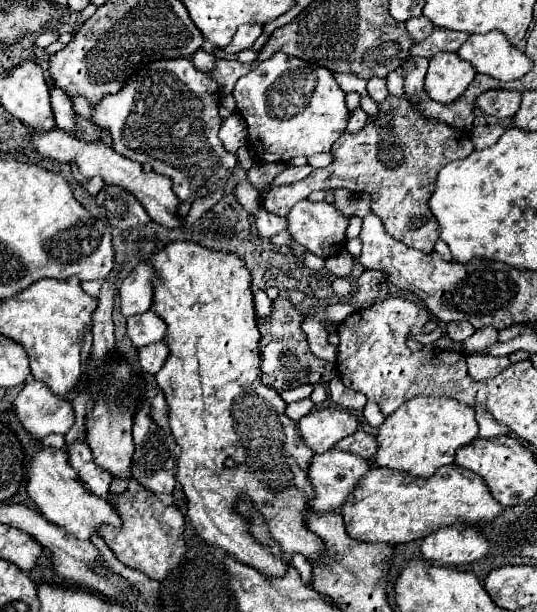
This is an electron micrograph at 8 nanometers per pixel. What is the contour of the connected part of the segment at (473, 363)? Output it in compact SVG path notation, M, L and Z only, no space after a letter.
M469 355L467 357L467 365L469 365L469 377L473 381L487 381L493 375L499 375L501 371L505 371L511 363L509 357L493 357L493 355Z

